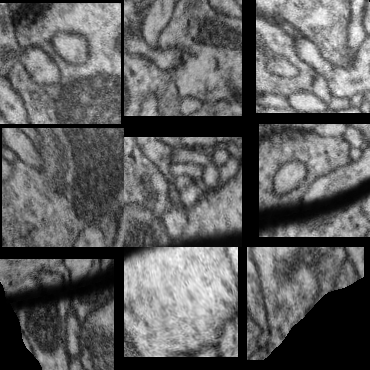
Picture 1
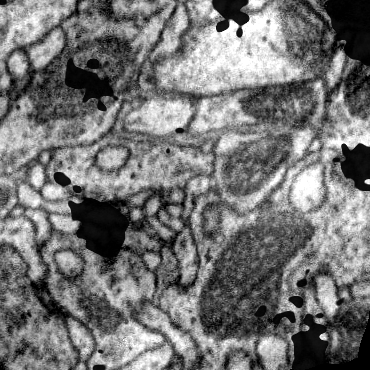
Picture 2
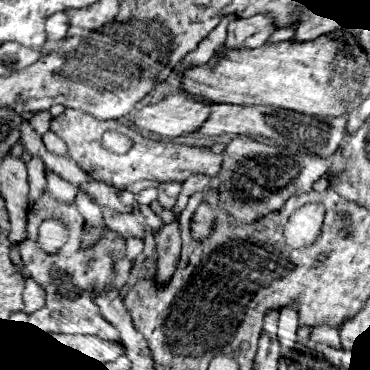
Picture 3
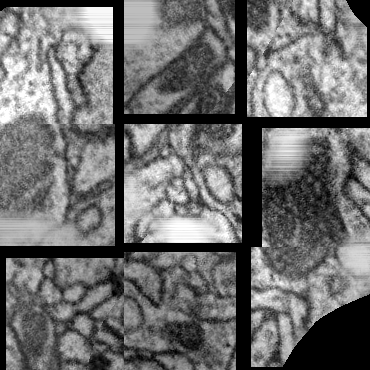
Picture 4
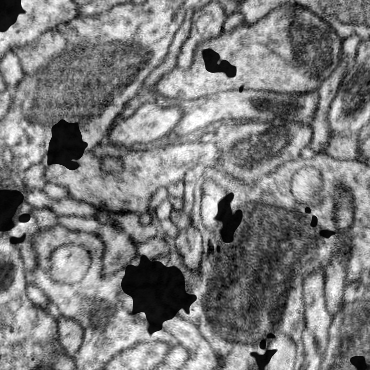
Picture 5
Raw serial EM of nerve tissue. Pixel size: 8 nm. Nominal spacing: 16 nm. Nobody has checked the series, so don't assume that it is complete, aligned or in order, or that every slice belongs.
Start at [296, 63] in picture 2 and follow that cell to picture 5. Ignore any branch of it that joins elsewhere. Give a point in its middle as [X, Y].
[286, 53]

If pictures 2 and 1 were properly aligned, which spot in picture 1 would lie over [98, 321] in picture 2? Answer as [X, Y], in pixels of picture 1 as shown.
[214, 25]

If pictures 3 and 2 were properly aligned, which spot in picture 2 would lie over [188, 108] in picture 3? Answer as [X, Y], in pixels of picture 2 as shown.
[170, 107]

